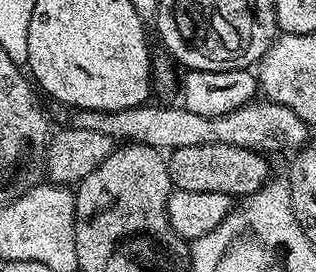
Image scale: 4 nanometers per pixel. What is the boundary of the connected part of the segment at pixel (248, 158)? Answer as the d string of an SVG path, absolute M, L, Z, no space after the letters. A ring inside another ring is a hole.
M206 144L205 146L185 146L174 149L169 156L171 182L181 190L201 190L201 194L229 194L233 198L252 196L269 183L272 175L267 165L268 157L262 152L241 146Z

